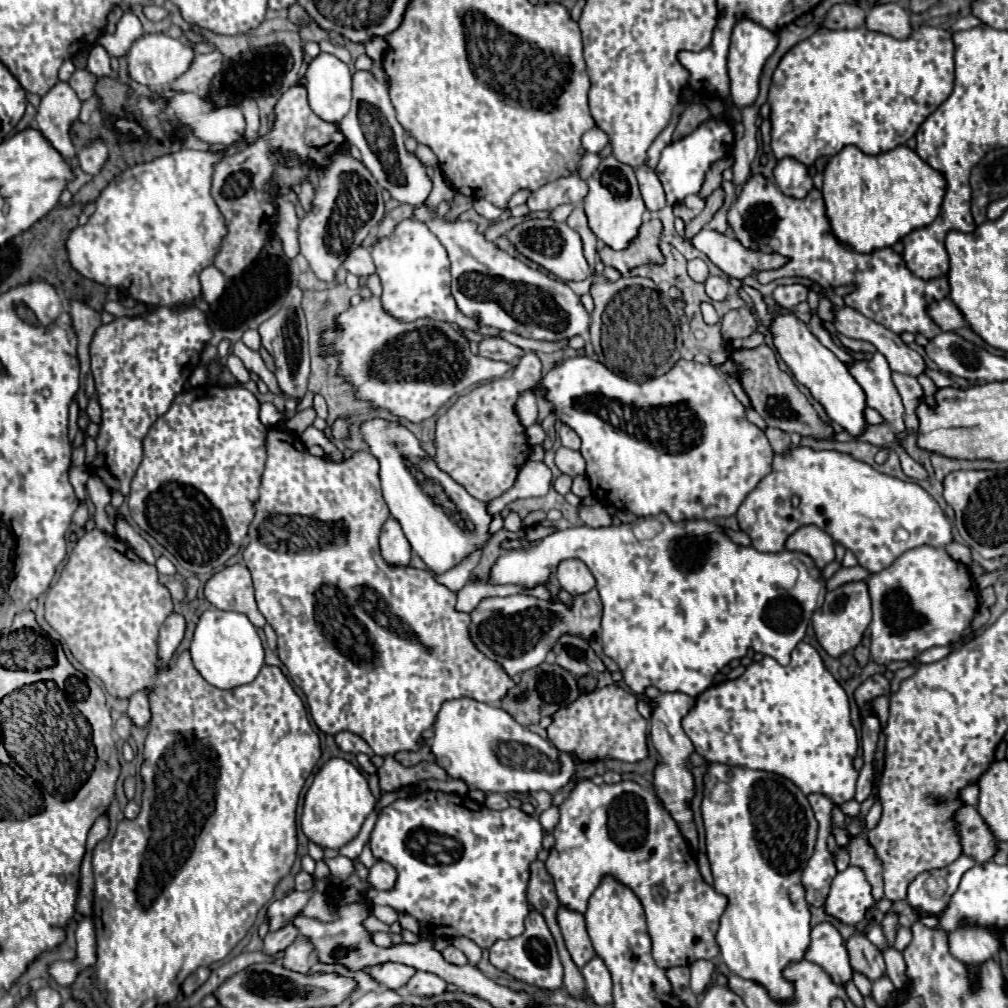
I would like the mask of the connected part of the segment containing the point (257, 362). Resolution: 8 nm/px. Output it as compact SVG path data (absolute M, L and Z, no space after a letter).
M236 342L236 344L234 344L232 354L236 354L236 356L244 362L246 370L250 370L250 372L258 374L258 376L266 382L266 386L270 388L270 392L272 392L272 394L276 394L280 397L284 396L284 393L278 386L278 382L276 382L275 374L272 374L272 372L264 366L264 362L262 362L262 358L260 358L260 354L258 354L258 352L254 352L254 350L250 350L248 346L244 346L244 342Z

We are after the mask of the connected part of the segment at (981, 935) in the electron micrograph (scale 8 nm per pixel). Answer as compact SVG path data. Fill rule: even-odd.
M962 924L956 930L950 932L948 948L950 954L956 960L968 962L968 960L990 960L998 950L1002 942L990 934L986 928L972 926L972 924Z

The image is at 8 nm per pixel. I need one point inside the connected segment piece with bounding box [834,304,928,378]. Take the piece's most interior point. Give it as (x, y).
(849, 322)

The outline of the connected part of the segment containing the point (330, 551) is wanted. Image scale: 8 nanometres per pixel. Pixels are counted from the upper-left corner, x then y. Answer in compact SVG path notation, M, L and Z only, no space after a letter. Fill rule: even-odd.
M270 430L266 436L266 452L268 460L264 466L262 482L260 482L260 494L256 500L256 514L254 520L248 526L248 546L244 548L244 562L246 568L252 574L254 588L256 588L256 602L258 610L264 614L266 622L276 630L278 634L278 658L282 664L288 668L288 674L296 686L306 696L306 702L310 706L310 714L316 722L316 726L324 734L338 734L342 730L348 730L368 742L368 746L374 750L378 756L386 754L396 754L400 750L418 750L418 740L422 736L422 730L430 728L436 720L436 714L442 706L442 702L452 700L452 698L474 698L480 702L494 702L498 704L506 692L514 686L512 678L492 660L488 660L484 654L480 654L474 644L470 642L468 636L468 624L470 616L456 612L456 594L450 592L446 586L438 584L432 574L424 570L416 570L412 566L408 568L392 568L388 566L378 550L378 536L382 524L388 520L390 512L386 508L386 502L382 498L380 490L380 478L378 478L378 460L368 452L356 452L350 460L344 460L342 464L328 462L326 458L316 458L312 456L306 446L300 442L300 438L294 438L292 432L274 432ZM278 434L290 434L290 440L280 438Z

